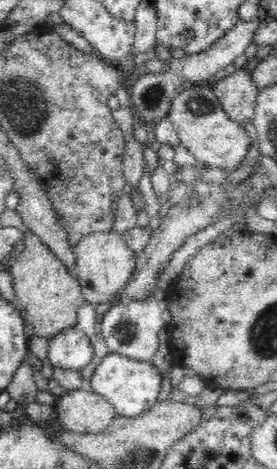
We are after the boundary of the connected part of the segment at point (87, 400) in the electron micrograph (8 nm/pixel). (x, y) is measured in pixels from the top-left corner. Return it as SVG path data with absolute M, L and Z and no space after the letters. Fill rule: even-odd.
M83 389L68 391L58 398L55 411L64 431L81 434L104 431L117 416L105 397Z

